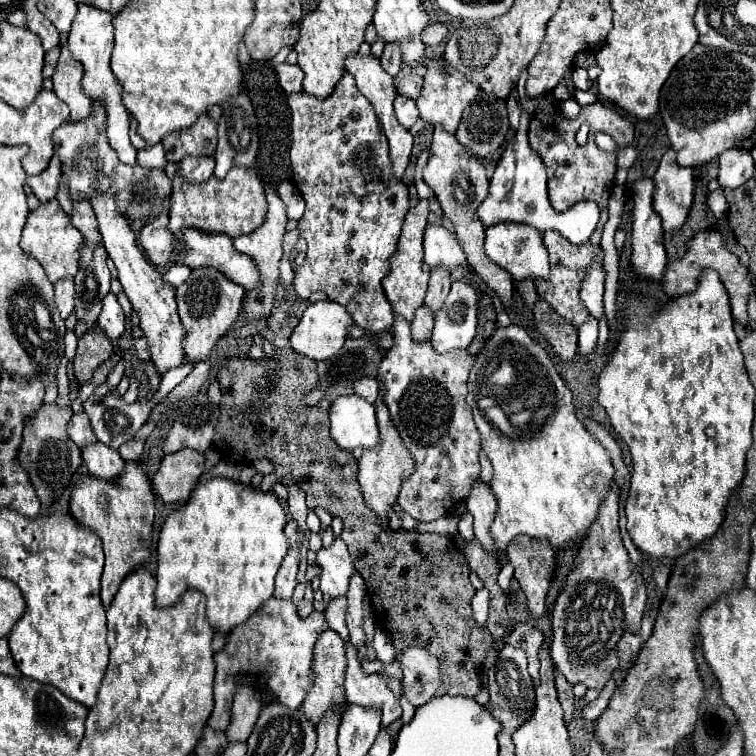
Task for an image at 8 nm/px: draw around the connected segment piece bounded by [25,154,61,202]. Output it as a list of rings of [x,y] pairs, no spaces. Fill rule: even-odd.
[[[57,154],[51,158],[47,170],[43,170],[43,174],[39,176],[27,176],[27,186],[33,190],[33,194],[41,200],[47,202],[51,198],[55,198],[55,192],[59,188],[59,178],[61,178],[61,162],[57,158]]]

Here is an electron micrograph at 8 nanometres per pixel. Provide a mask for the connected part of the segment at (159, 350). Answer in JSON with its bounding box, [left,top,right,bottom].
[89,190,185,374]

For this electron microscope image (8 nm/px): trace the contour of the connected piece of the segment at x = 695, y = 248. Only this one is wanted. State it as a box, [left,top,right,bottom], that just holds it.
[661,230,753,326]

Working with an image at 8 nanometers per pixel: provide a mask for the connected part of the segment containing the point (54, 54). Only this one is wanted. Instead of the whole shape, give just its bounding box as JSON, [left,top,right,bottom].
[43,48,59,78]

